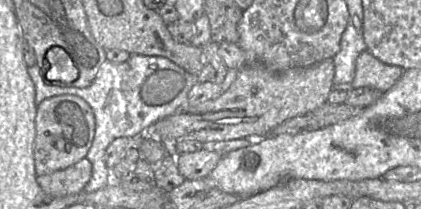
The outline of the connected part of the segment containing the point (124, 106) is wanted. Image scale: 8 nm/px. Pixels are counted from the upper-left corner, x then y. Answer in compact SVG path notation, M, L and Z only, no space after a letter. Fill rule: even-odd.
M132 55L123 63L105 61L93 83L86 88L60 87L48 83L43 70L35 65L28 67L28 73L35 85L35 103L54 96L73 95L82 98L91 107L96 130L93 143L86 159L92 164L92 175L84 191L100 190L111 183L112 175L105 163L107 147L118 138L138 138L146 130L163 118L180 110L188 103L188 95L198 81L196 76L163 57Z

